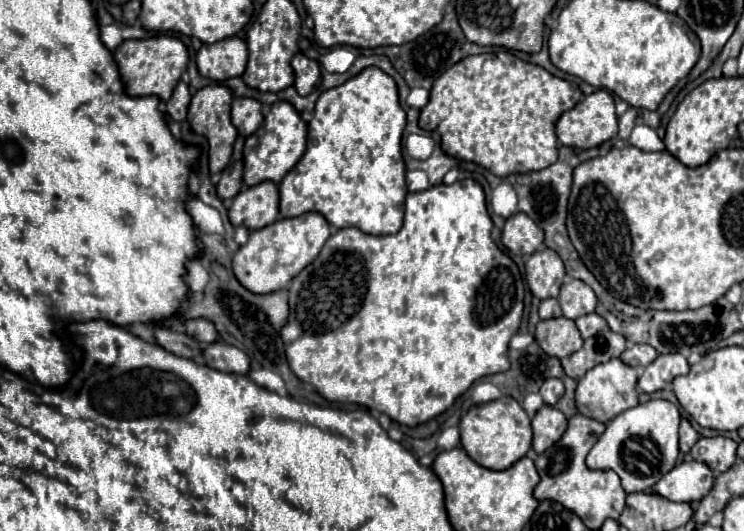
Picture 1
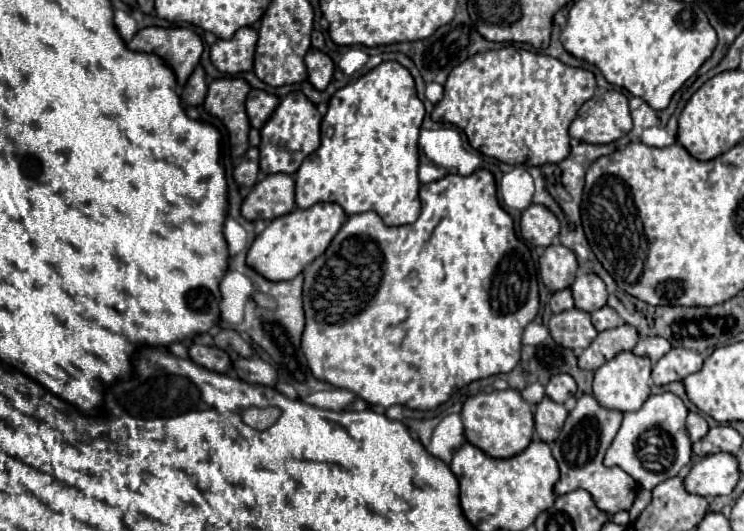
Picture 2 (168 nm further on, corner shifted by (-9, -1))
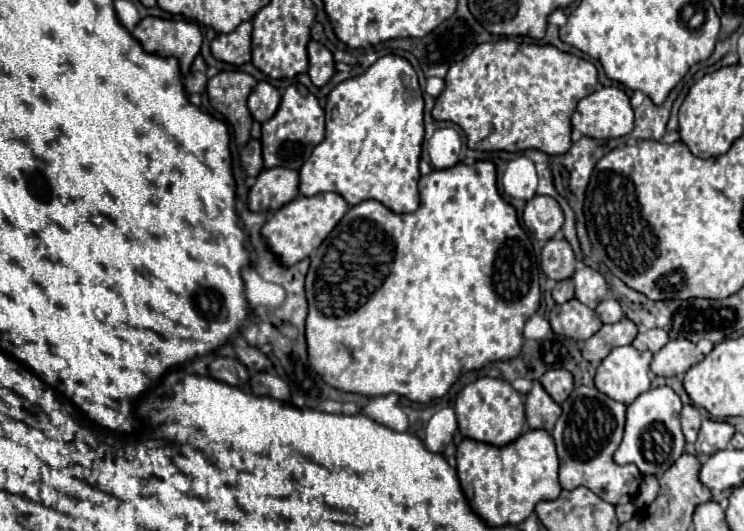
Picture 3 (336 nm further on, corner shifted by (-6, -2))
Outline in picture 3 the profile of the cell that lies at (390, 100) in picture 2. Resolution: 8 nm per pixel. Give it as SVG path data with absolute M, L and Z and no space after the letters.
M400 55L378 59L362 75L350 77L336 85L326 99L326 137L314 147L310 159L300 169L300 193L310 197L320 191L342 195L350 205L376 199L396 213L418 209L418 161L424 141L424 99L414 67Z

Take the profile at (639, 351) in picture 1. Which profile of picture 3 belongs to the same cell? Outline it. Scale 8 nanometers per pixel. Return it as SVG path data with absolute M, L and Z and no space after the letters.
M646 329L646 331L640 331L636 335L636 339L632 341L632 345L638 349L638 351L652 351L656 353L658 349L662 349L666 343L668 343L668 333L662 331L662 329Z

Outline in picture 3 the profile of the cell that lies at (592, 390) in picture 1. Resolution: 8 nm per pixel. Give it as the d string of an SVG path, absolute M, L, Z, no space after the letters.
M632 345L614 347L598 365L598 391L614 401L630 405L642 391L650 389L650 361L650 351L638 351Z

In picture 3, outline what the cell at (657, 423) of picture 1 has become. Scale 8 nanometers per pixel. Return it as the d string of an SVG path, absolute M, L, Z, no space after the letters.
M668 385L654 387L648 389L646 393L640 393L628 405L624 439L614 455L614 461L622 465L634 463L644 475L660 477L684 453L686 441L680 429L680 411L682 411L682 401Z

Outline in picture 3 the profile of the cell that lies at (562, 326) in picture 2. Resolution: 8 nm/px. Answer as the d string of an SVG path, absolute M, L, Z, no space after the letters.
M570 299L562 305L554 305L554 309L550 311L550 325L558 335L586 341L602 327L602 321L598 319L594 309L578 303L578 299Z

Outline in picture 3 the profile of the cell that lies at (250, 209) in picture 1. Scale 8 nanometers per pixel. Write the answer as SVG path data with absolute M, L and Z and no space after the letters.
M286 167L262 169L256 183L250 187L250 211L276 211L290 199L298 197L298 171Z

